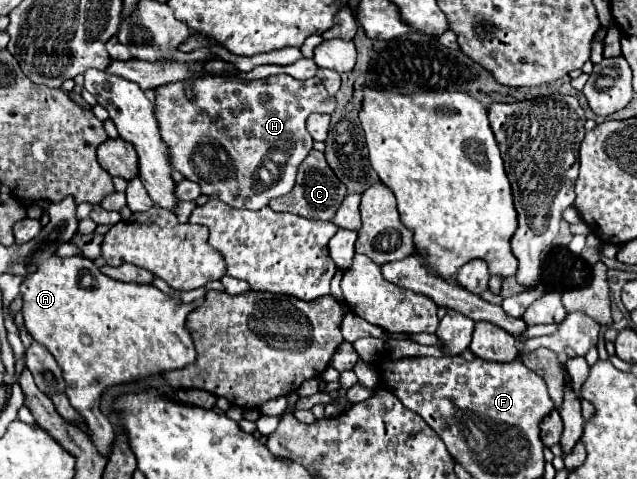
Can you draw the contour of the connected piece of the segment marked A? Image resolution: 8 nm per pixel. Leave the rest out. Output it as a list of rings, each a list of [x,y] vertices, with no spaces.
[[[83,255],[73,257],[49,257],[45,263],[37,267],[35,273],[23,277],[21,283],[23,297],[23,317],[25,327],[33,335],[37,343],[49,349],[59,367],[63,369],[63,377],[67,383],[65,395],[71,401],[71,407],[87,421],[89,437],[95,449],[107,459],[113,443],[115,429],[109,419],[99,411],[101,393],[115,383],[127,383],[137,377],[147,377],[153,373],[179,369],[195,361],[195,347],[189,331],[185,329],[185,317],[189,311],[197,307],[181,303],[175,295],[165,295],[155,285],[139,285],[139,283],[121,283],[101,273],[101,269]]]

